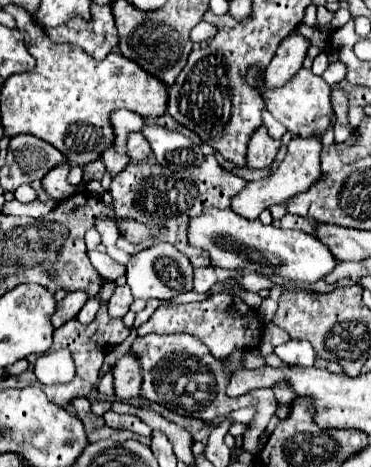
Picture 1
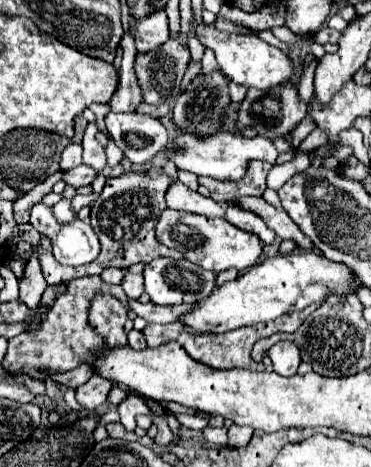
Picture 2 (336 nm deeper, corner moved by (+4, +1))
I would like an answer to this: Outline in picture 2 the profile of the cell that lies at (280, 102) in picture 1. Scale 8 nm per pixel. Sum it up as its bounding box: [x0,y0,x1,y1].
[198,25,296,89]

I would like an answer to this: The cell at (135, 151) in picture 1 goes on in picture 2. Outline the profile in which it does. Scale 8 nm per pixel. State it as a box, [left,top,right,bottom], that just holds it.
[62,165,96,189]

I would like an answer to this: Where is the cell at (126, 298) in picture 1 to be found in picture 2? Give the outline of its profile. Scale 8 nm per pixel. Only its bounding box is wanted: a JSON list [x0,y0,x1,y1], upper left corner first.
[122,273,144,299]

